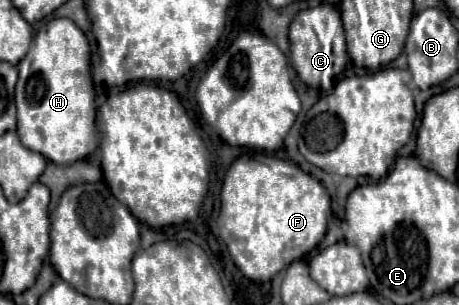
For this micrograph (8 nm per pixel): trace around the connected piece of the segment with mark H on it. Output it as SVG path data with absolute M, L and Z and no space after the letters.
M70 19L48 21L34 37L28 55L17 65L17 134L24 147L42 153L52 163L68 165L88 157L96 143L96 105L90 77L90 47L86 35Z

